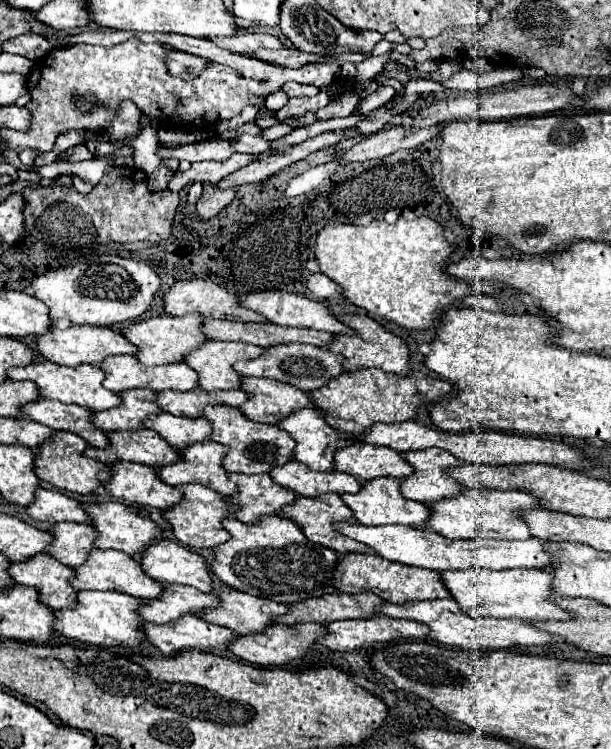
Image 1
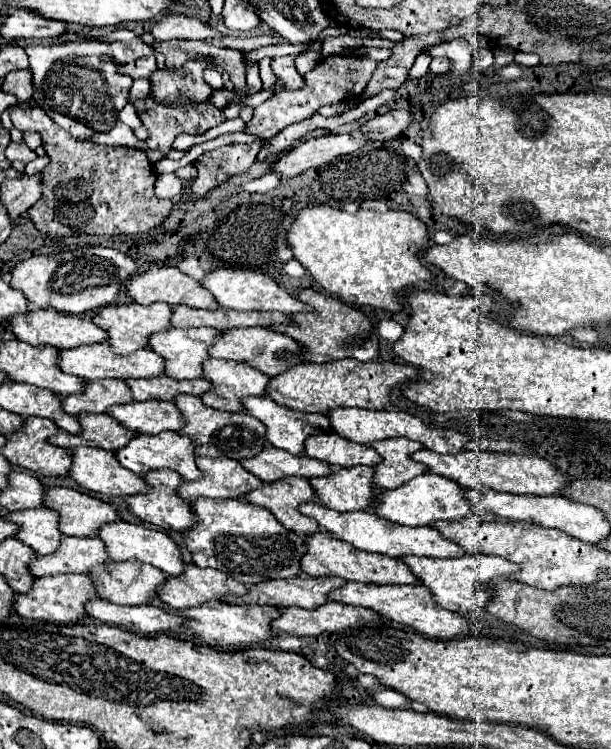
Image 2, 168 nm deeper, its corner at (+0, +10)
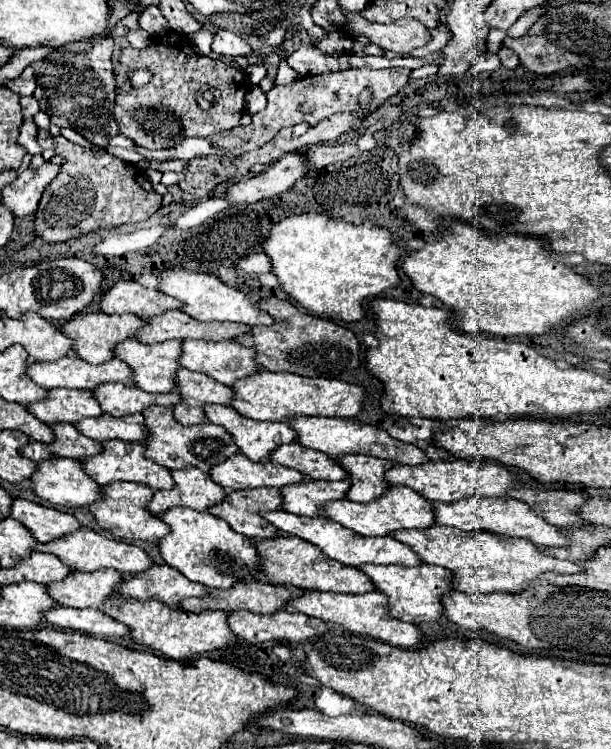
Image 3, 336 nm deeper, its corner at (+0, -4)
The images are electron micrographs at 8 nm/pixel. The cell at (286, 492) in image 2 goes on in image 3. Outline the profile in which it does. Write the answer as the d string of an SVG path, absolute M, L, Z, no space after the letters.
M278 488L232 490L224 502L216 504L208 512L224 518L236 532L264 540L280 536L278 528L272 528L268 520L262 520L262 512L266 510L282 510L282 492Z

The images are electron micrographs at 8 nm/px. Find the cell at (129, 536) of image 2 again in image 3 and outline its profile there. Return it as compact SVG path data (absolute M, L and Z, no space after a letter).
M82 528L78 532L72 532L72 534L64 536L64 538L48 542L48 544L38 544L36 550L38 552L58 554L70 568L82 570L82 572L94 572L94 570L114 568L114 570L124 572L124 574L140 574L140 572L146 572L146 570L150 570L154 566L154 560L140 546L120 542L116 538L108 538L108 536L98 534L98 532L90 530L90 528Z

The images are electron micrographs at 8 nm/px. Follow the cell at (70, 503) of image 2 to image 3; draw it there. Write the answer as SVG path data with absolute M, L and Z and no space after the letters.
M24 498L14 500L10 516L14 520L22 522L26 528L30 528L32 536L42 544L56 540L58 536L76 532L76 528L82 526L74 514L46 508L42 504L36 504L36 502L30 502Z

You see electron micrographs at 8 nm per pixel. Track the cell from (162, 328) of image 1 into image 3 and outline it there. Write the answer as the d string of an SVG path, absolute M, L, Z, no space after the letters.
M78 314L76 318L68 320L66 324L60 326L60 330L74 340L74 350L78 352L80 358L84 358L90 364L104 364L106 360L114 358L114 348L128 338L138 336L138 332L142 330L142 324L146 324L144 318L134 316L134 314Z

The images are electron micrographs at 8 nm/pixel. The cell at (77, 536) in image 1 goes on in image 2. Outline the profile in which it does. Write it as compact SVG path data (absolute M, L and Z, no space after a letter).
M30 508L30 510L10 512L4 518L18 526L14 538L20 540L22 544L30 546L36 554L44 556L58 548L62 534L56 528L58 522L56 522L56 514L52 510Z

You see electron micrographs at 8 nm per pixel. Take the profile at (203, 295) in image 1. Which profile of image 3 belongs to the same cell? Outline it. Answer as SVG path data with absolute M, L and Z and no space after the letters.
M120 280L104 292L100 308L106 314L136 314L140 318L150 318L168 310L180 310L182 304L164 292L150 290L138 282Z

